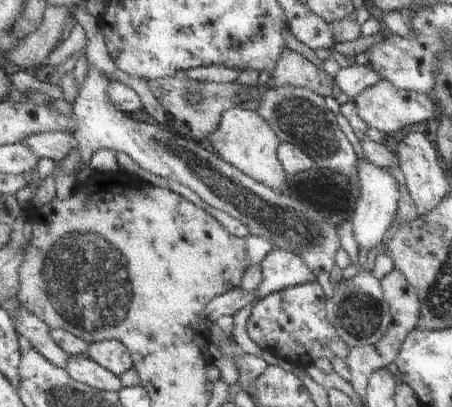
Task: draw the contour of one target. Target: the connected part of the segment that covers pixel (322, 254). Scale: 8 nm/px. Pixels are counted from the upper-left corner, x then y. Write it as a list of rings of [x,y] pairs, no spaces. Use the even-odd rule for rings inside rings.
[[[87,65],[87,73],[72,105],[73,113],[79,120],[79,128],[74,134],[83,162],[88,163],[93,152],[109,149],[157,176],[191,188],[204,202],[245,224],[251,235],[271,240],[275,248],[291,250],[293,254],[301,256],[317,280],[323,286],[329,286],[331,272],[337,266],[335,256],[342,248],[342,240],[335,225],[321,218],[319,212],[307,204],[291,198],[287,192],[276,191],[243,174],[208,145],[188,139],[165,125],[152,126],[137,122],[127,113],[119,112],[111,102],[111,96],[107,96],[110,86],[111,80],[101,68]]]

